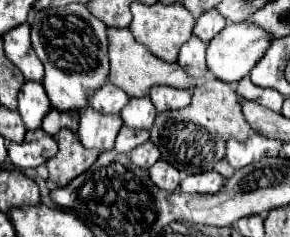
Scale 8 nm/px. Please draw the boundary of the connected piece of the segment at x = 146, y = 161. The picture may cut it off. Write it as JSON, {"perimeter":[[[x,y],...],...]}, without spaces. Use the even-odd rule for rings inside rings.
{"perimeter":[[[147,141],[147,143],[143,143],[143,145],[139,145],[139,147],[135,147],[133,151],[131,151],[131,161],[137,165],[137,167],[143,167],[143,169],[149,169],[155,161],[159,161],[159,149],[151,143],[151,141]]]}

